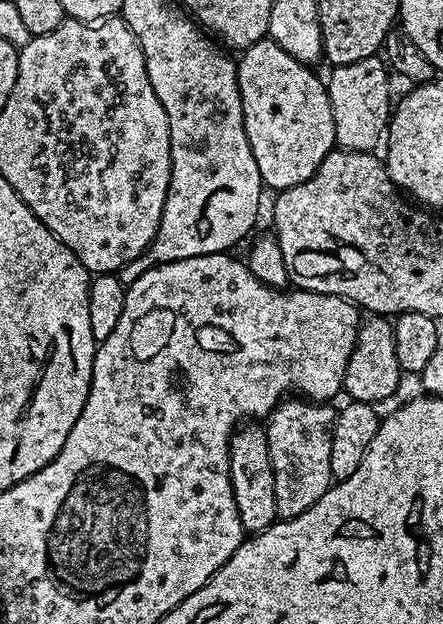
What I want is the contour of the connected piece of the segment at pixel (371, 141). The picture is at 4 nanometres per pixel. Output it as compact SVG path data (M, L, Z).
M381 56L360 59L360 63L335 65L329 70L326 94L332 103L334 140L339 149L355 149L361 153L377 150L388 133L392 100L390 101L391 70Z

